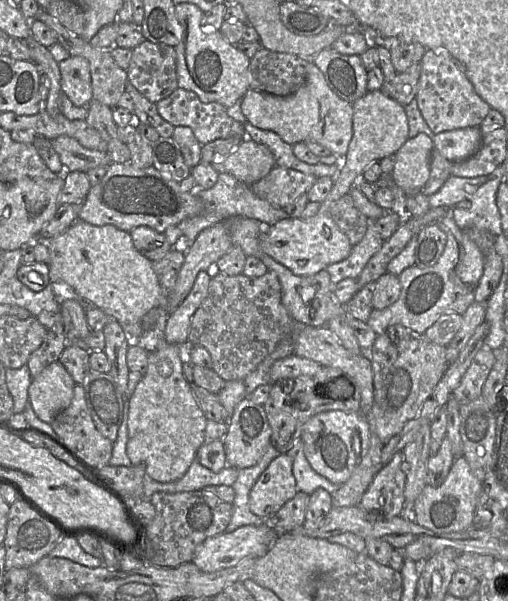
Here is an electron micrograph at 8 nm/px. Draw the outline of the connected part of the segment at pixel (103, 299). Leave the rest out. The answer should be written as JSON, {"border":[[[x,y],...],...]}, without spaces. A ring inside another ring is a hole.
{"border":[[[77,219],[47,244],[51,282],[53,278],[61,287],[59,299],[87,300],[117,321],[130,340],[142,337],[141,321],[150,310],[167,307],[167,292],[159,284],[153,262],[135,248],[129,232]]]}

